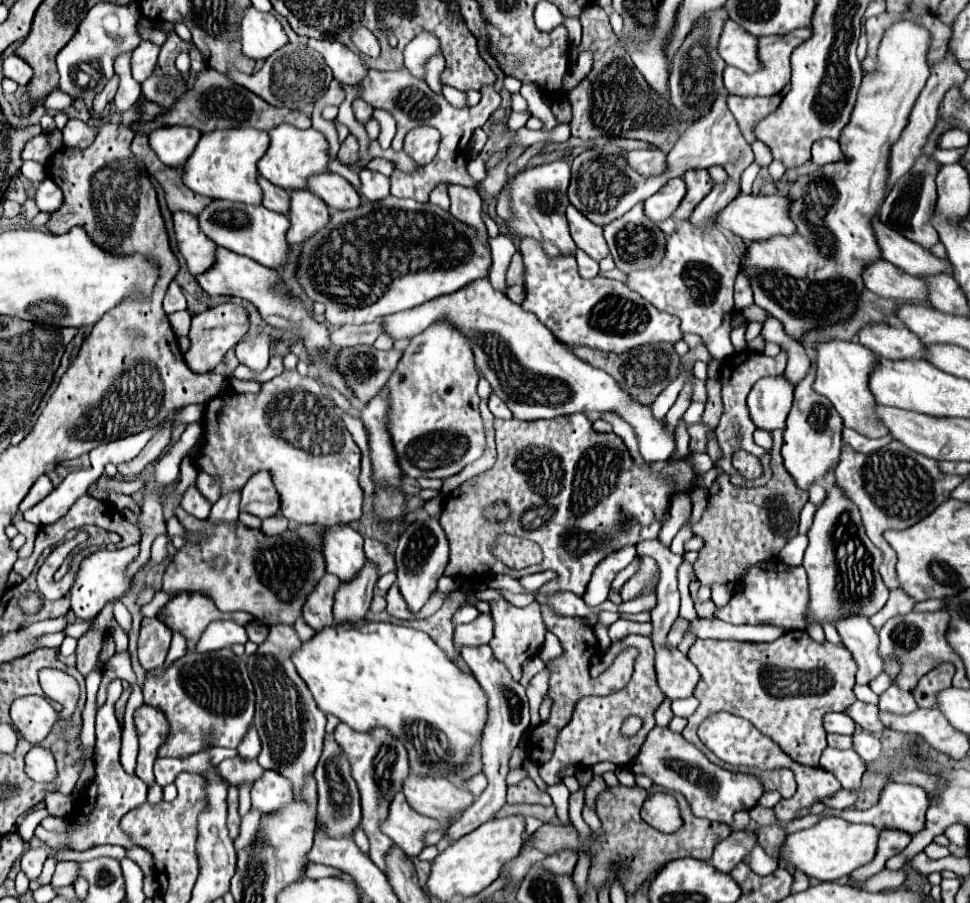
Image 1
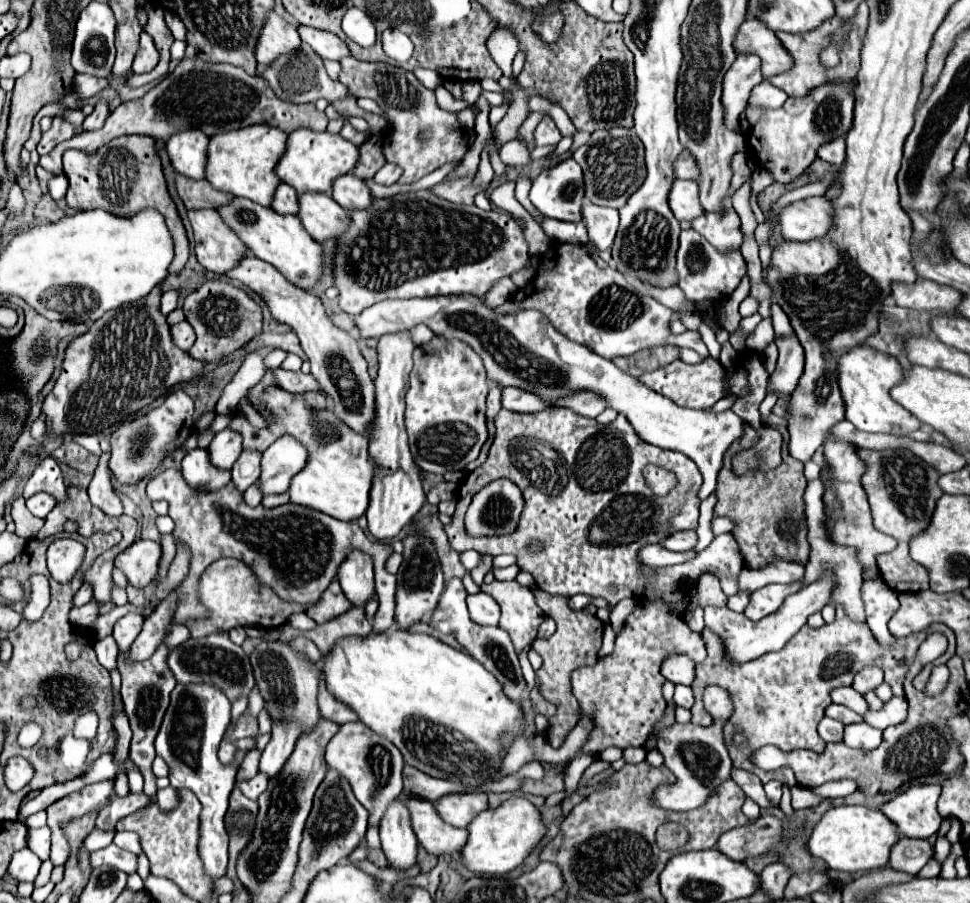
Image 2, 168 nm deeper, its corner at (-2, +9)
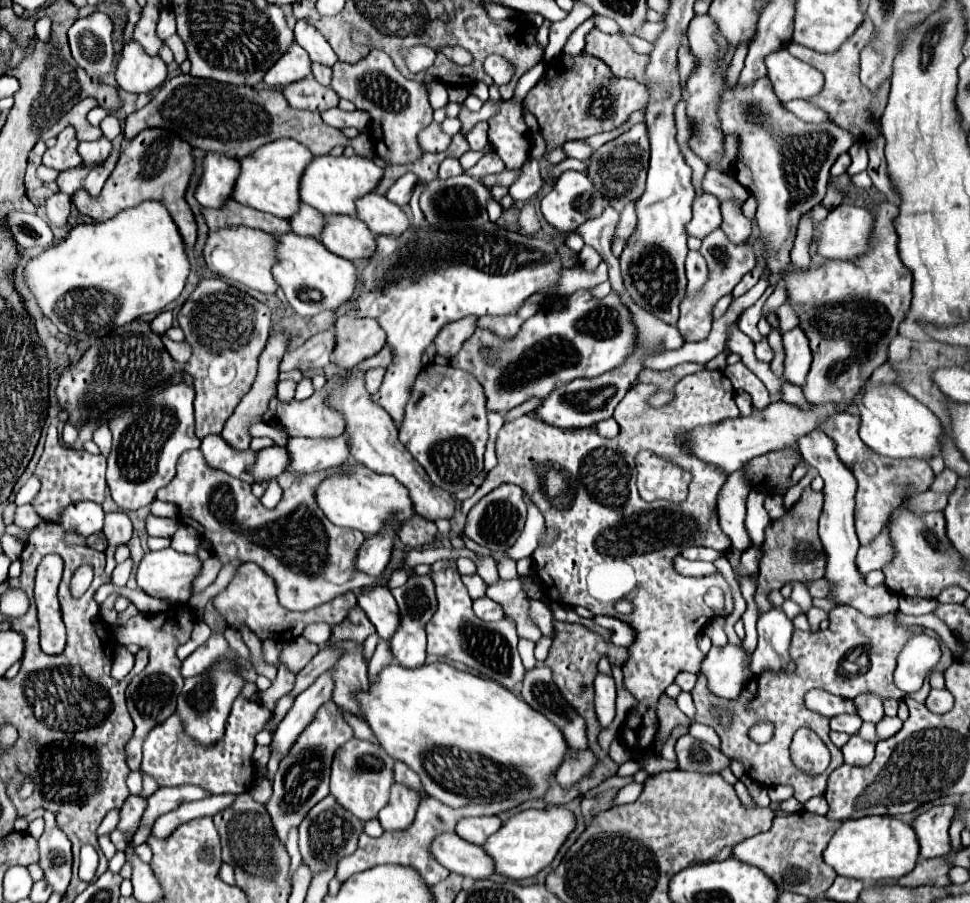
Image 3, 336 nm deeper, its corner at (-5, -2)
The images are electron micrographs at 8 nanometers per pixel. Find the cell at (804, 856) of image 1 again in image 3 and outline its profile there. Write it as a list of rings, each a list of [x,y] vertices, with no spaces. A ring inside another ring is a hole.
[[[883,815],[843,821],[823,851],[823,861],[841,877],[869,883],[877,879],[903,877],[915,867],[917,855],[917,835],[913,833],[913,827],[891,815]]]

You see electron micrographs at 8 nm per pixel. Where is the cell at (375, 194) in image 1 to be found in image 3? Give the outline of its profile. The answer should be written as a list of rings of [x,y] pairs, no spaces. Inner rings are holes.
[[[405,173],[403,177],[399,177],[399,179],[391,185],[391,189],[387,191],[387,199],[393,201],[393,203],[397,203],[399,207],[407,205],[417,183],[419,183],[419,179],[417,179],[415,173]]]

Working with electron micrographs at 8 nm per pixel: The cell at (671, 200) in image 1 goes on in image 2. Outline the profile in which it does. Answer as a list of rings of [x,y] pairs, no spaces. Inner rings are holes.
[[[676,180],[670,192],[670,208],[678,220],[694,220],[704,214],[696,180]]]

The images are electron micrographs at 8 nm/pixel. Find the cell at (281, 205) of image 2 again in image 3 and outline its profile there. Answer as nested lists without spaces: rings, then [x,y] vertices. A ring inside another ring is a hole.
[[[299,203],[299,211],[289,219],[291,231],[309,237],[319,237],[323,223],[325,223],[325,215],[305,203]]]

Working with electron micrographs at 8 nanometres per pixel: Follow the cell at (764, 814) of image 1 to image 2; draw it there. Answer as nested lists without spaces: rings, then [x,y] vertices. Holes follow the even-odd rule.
[[[912,786],[880,810],[898,824],[902,836],[930,838],[942,824],[942,816],[936,810],[940,790],[940,786]]]

